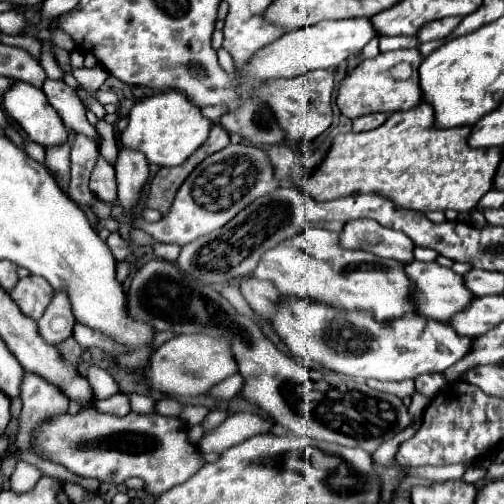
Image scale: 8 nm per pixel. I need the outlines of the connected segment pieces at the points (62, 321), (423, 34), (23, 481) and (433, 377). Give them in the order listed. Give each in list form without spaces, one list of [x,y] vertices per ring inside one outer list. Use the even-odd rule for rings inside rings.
[[[55,291],[44,315],[36,323],[38,323],[40,337],[46,343],[58,345],[64,339],[68,339],[74,327],[74,315],[70,311],[68,295],[64,291]]]
[[[446,17],[446,19],[440,19],[440,21],[430,21],[422,27],[422,31],[418,33],[418,39],[420,43],[424,41],[434,41],[434,39],[442,39],[446,35],[450,35],[454,31],[454,27],[460,23],[462,17]]]
[[[20,459],[16,463],[12,475],[10,475],[10,491],[18,493],[18,495],[28,493],[38,483],[40,477],[42,477],[42,473],[40,473],[38,467],[34,467],[34,465]]]
[[[424,374],[416,379],[416,391],[422,393],[428,398],[434,397],[438,394],[444,387],[446,387],[447,382],[443,378],[443,374]]]

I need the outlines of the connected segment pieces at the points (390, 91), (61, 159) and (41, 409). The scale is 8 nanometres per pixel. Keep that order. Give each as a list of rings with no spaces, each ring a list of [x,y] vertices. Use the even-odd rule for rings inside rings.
[[[408,49],[408,51],[386,51],[386,53],[378,53],[378,57],[374,59],[366,59],[362,63],[358,63],[354,69],[350,69],[340,87],[338,87],[338,97],[336,97],[336,105],[340,109],[340,113],[348,119],[356,119],[360,115],[368,115],[368,113],[396,113],[396,111],[404,111],[404,109],[412,109],[422,101],[420,95],[420,85],[418,85],[418,67],[422,63],[422,55],[418,53],[418,49]],[[400,61],[408,61],[412,65],[412,77],[408,77],[406,81],[394,81],[388,73],[388,69]]]
[[[68,129],[68,139],[64,144],[46,149],[46,166],[56,173],[56,179],[62,191],[68,189],[68,181],[70,181],[70,147],[74,137],[76,137],[76,131]]]
[[[24,371],[24,379],[20,383],[20,397],[24,407],[20,415],[20,429],[16,435],[16,443],[20,443],[20,447],[26,447],[36,423],[66,411],[68,397],[60,393],[60,389],[54,383],[30,371]]]

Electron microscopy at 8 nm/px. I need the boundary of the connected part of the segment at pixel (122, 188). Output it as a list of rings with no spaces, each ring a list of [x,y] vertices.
[[[122,147],[118,151],[114,169],[118,181],[118,199],[126,209],[132,209],[138,203],[140,191],[148,179],[148,161],[144,159],[144,153]]]

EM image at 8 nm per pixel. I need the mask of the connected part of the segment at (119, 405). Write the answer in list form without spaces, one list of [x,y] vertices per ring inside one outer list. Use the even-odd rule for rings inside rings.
[[[116,393],[116,395],[108,397],[108,399],[94,401],[94,407],[100,413],[110,413],[110,415],[120,415],[120,417],[130,413],[130,401],[128,401],[126,393]]]

